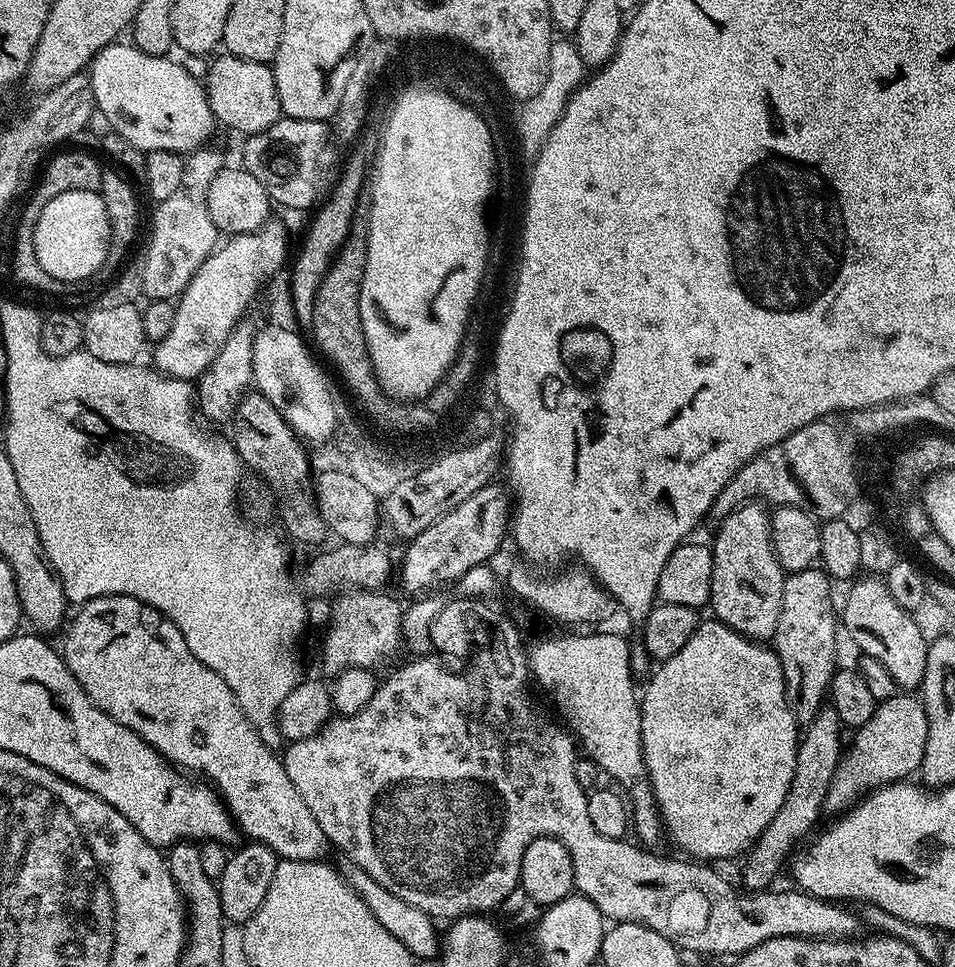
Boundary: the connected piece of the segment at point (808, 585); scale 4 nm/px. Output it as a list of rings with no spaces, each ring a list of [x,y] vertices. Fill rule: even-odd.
[[[820,566],[789,572],[784,578],[782,614],[778,614],[778,626],[774,630],[770,644],[782,666],[786,698],[797,722],[809,722],[820,712],[830,692],[830,677],[838,667],[838,661],[836,661],[838,616],[837,613],[836,616],[832,613],[832,587],[834,587],[833,581]]]

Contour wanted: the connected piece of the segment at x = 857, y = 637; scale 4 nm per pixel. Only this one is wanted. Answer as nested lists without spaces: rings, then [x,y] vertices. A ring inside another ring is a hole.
[[[857,579],[851,585],[853,588],[849,590],[848,597],[844,600],[843,627],[844,624],[848,627],[853,642],[861,648],[859,651],[863,655],[878,658],[878,662],[882,662],[882,666],[890,670],[890,674],[896,679],[897,689],[919,689],[926,674],[929,641],[924,640],[923,630],[916,625],[917,617],[894,602],[894,597],[883,579],[864,579],[868,580]]]

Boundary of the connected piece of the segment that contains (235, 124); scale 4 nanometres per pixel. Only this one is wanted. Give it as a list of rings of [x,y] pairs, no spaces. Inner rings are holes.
[[[227,54],[217,55],[216,58],[208,68],[206,91],[208,105],[217,125],[224,127],[225,124],[226,127],[241,132],[241,137],[244,138],[265,132],[274,126],[274,122],[281,119],[282,113],[271,67]]]

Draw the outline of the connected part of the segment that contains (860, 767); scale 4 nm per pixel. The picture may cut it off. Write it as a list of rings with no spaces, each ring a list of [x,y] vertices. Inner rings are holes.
[[[897,694],[879,701],[874,714],[862,727],[855,729],[852,745],[847,745],[846,751],[840,757],[840,763],[834,770],[829,789],[826,790],[823,811],[831,814],[843,814],[861,799],[865,794],[884,787],[885,784],[895,784],[909,779],[911,774],[919,773],[922,754],[926,750],[928,723],[924,713],[924,705],[915,695]]]

